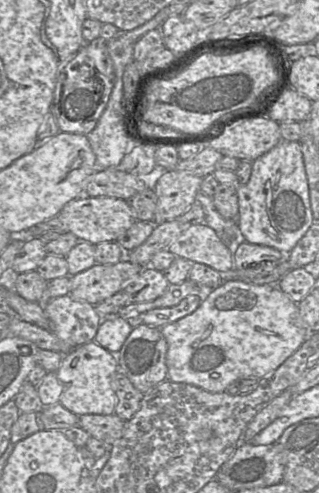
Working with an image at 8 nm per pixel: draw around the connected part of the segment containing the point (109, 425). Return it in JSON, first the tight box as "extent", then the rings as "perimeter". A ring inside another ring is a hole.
{"extent":[78,414,126,446],"perimeter":[[[87,414],[79,418],[78,425],[108,446],[112,445],[123,435],[126,422],[117,415]]]}

